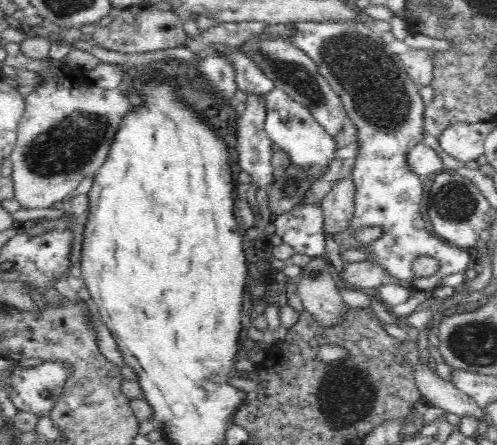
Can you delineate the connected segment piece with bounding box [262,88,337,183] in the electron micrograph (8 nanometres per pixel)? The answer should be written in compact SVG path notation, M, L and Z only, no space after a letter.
M274 88L266 94L262 94L262 97L266 100L265 131L271 141L280 148L279 150L288 154L291 164L305 168L308 178L314 183L322 176L326 166L329 166L336 156L334 136L330 136L330 133L318 124L308 108L298 103L283 90Z

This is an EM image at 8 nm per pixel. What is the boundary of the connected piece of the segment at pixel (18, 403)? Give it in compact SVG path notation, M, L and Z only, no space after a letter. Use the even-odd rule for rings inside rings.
M44 361L40 366L30 369L16 366L13 368L11 375L13 389L9 398L20 411L38 416L49 416L49 412L54 408L58 396L65 390L63 387L70 380L69 372L70 367L67 367L67 364L61 364L60 361ZM43 390L49 391L50 394L43 395Z

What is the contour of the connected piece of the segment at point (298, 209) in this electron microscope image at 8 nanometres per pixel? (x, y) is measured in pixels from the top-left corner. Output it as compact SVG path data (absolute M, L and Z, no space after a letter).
M298 203L274 221L275 234L298 254L326 258L326 232L321 203Z

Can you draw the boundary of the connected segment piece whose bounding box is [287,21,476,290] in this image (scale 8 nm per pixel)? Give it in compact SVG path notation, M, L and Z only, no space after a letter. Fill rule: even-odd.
M298 21L294 24L295 33L293 36L287 38L296 48L303 50L317 65L319 71L322 73L322 76L325 76L325 79L329 82L329 85L333 88L335 93L338 93L338 96L341 98L343 103L343 108L346 110L350 122L355 127L357 142L359 143L358 155L355 158L354 166L352 168L351 179L354 181L355 194L354 194L354 214L352 214L352 220L350 220L350 226L344 230L344 232L338 232L336 236L332 236L335 242L340 246L341 250L346 250L350 248L364 249L368 250L370 255L367 257L366 261L374 261L378 265L382 265L384 269L388 270L388 275L398 279L398 282L401 284L409 285L410 288L416 288L420 290L424 289L434 289L438 286L441 286L442 280L448 278L449 274L454 274L457 272L465 272L474 262L476 262L476 254L467 249L460 249L452 244L446 243L444 240L441 240L439 237L434 237L430 234L428 230L424 227L424 218L422 218L422 212L420 211L420 202L422 202L422 182L409 169L409 164L407 163L407 154L414 148L418 143L422 142L422 134L426 132L423 128L424 124L424 112L426 102L420 94L418 87L414 84L414 81L410 78L410 75L406 72L404 65L402 64L401 58L394 54L392 50L388 47L388 44L382 39L381 35L377 31L372 31L364 21ZM362 227L379 227L383 232L384 236L378 237L378 240L370 242L368 246L359 246L356 239L353 237L356 234L356 231ZM420 256L433 256L439 262L439 269L431 276L428 277L416 277L412 271L412 262Z

